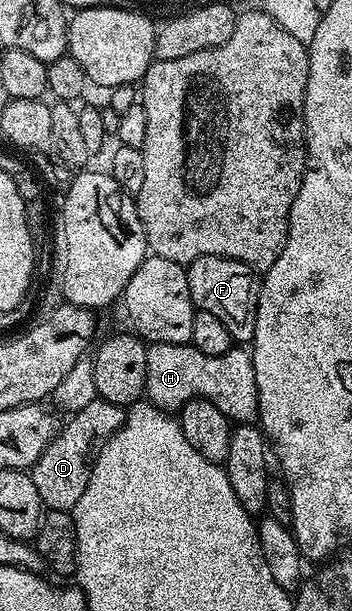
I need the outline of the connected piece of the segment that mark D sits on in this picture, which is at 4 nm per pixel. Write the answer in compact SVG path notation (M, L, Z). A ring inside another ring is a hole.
M98 398L87 402L83 410L72 413L68 417L70 420L60 425L57 435L31 467L35 490L39 490L39 498L46 509L72 513L77 507L83 490L87 490L91 457L120 430L125 413L122 405Z

